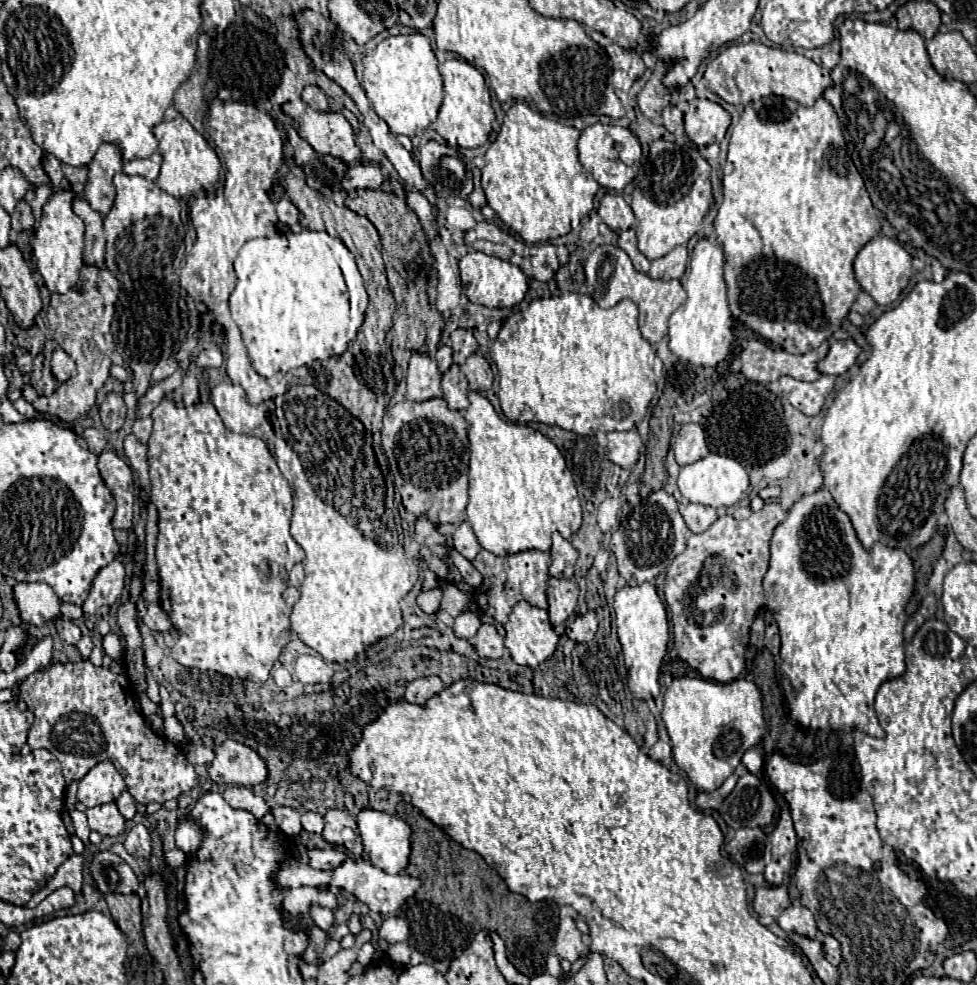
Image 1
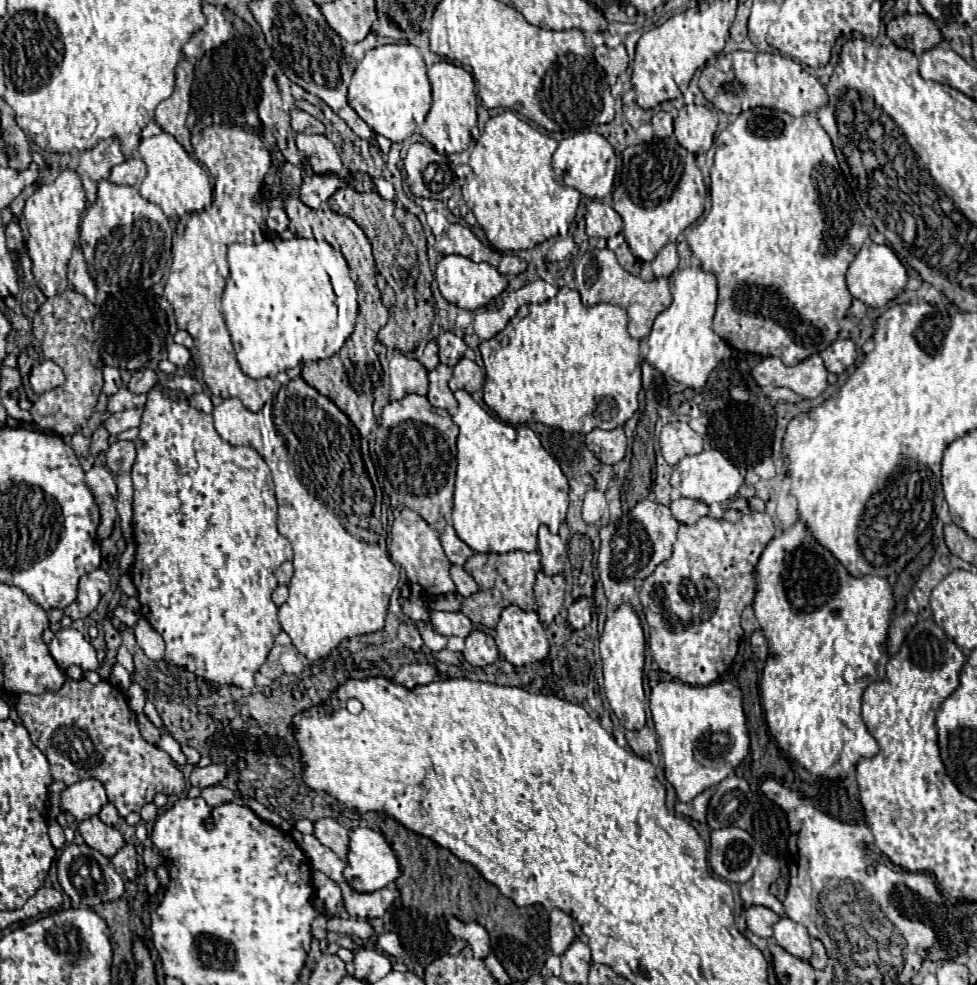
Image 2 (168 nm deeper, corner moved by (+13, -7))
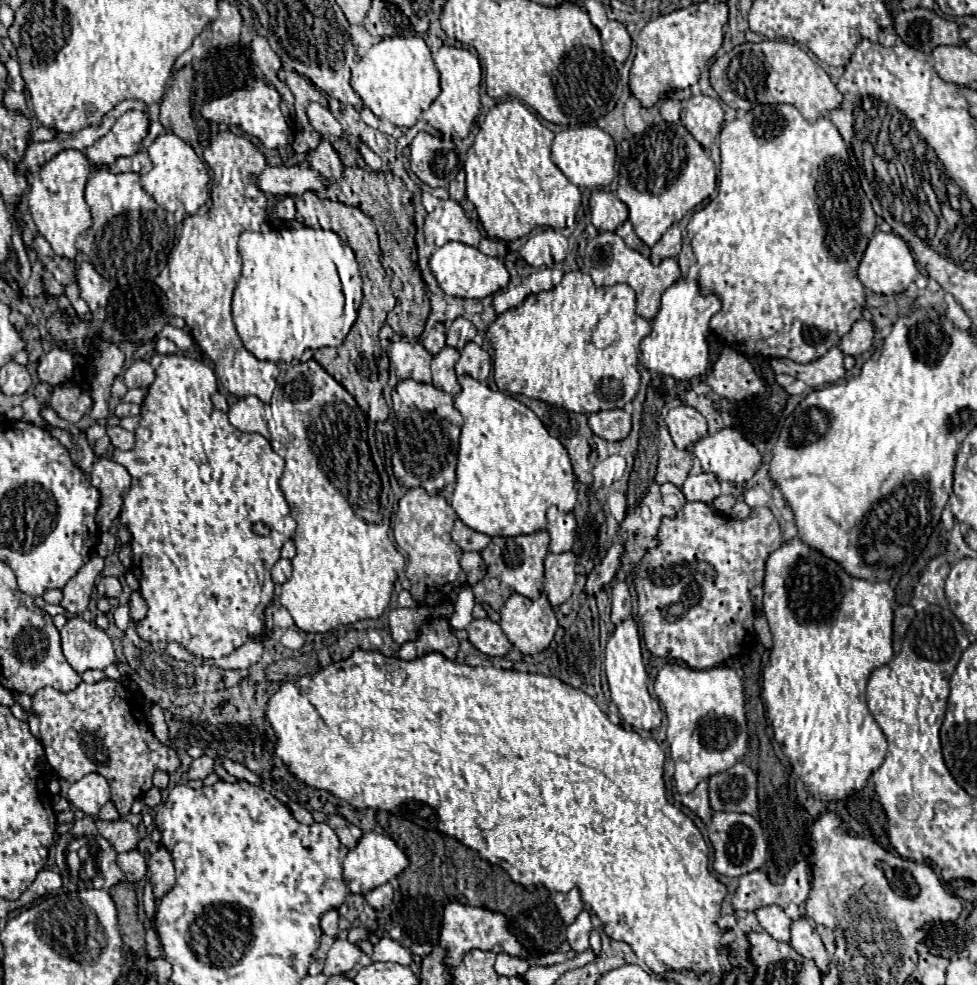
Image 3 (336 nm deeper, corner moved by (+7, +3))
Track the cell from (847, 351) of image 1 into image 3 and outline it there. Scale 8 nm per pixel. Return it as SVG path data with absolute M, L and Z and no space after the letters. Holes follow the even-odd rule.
M860 319L852 325L852 329L840 339L840 349L846 355L862 355L864 351L868 351L872 347L872 339L874 339L874 323Z

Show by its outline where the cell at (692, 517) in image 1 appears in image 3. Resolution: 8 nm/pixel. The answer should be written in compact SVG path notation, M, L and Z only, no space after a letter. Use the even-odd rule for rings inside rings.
M692 473L682 485L682 493L688 501L702 501L710 505L720 495L720 485L714 473Z

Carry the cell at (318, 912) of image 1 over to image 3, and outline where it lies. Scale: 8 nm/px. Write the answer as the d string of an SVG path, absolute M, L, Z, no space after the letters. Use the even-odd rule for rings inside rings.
M328 911L322 915L322 921L320 921L320 927L322 931L328 935L328 937L336 937L338 935L338 911Z

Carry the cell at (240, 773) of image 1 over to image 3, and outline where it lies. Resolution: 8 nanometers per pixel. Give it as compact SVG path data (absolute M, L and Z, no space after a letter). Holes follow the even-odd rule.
M200 757L200 759L192 759L190 769L186 773L188 779L204 779L206 775L210 775L214 771L214 759L210 757Z

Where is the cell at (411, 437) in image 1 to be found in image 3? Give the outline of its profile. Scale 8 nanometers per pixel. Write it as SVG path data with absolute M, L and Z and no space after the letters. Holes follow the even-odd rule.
M414 379L400 381L392 391L392 409L396 415L396 439L406 467L404 487L424 487L430 495L440 493L448 483L456 481L458 437L462 415L454 407L454 397L438 391L434 385Z

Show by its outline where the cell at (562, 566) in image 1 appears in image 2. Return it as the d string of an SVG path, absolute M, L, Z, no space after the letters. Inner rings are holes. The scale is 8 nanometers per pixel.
M546 525L538 531L538 551L542 555L542 571L546 575L558 575L564 571L568 561L566 543L558 535L552 535Z

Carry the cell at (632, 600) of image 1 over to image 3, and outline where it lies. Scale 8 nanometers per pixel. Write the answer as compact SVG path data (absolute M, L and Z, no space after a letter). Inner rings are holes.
M626 619L622 625L618 625L616 631L612 633L612 637L608 639L604 667L606 667L612 701L618 707L622 719L626 723L632 723L634 729L646 729L646 731L660 729L664 713L662 713L657 699L648 693L649 676L644 669L644 661L642 661L642 653L640 653L638 627L632 619Z

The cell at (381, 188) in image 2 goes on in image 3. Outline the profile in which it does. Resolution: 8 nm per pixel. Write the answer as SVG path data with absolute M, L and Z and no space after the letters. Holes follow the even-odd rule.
M358 141L356 143L356 147L358 147L358 151L362 153L362 157L364 157L364 161L366 161L366 165L372 169L372 171L380 171L382 169L382 161L380 161L380 157L366 145L366 143L362 143L362 141Z

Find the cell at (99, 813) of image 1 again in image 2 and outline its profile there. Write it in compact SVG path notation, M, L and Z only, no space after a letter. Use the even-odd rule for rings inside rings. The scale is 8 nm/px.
M98 815L80 821L80 823L78 823L78 831L80 831L80 835L84 837L86 845L90 845L92 849L100 851L100 853L106 855L108 859L114 857L116 851L124 845L122 835L120 835L114 827L102 823Z

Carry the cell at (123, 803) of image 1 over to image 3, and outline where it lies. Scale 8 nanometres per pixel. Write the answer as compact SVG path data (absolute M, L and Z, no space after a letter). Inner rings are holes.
M108 801L108 803L100 809L100 813L96 815L96 819L102 819L102 821L116 821L116 819L120 819L120 815L118 815L114 803Z

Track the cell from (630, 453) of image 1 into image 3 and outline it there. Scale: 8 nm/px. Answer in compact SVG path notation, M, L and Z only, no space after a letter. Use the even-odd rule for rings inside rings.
M624 409L598 411L588 415L590 429L606 441L622 441L630 433L630 415Z

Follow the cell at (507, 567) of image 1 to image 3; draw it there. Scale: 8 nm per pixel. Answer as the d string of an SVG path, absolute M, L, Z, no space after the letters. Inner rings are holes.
M536 531L518 537L494 537L490 545L480 553L488 569L486 577L472 587L476 601L490 605L494 611L500 611L504 601L512 593L520 593L528 599L538 599L544 583L544 557L548 553L548 545L550 545L548 531Z

